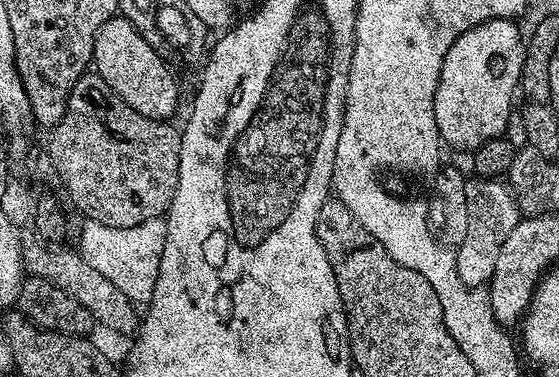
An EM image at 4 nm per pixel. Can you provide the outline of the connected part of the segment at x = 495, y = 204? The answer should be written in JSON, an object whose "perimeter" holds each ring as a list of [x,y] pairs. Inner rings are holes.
{"perimeter":[[[467,178],[466,196],[468,197],[468,233],[464,237],[464,241],[457,244],[456,269],[464,285],[471,288],[489,284],[492,273],[496,269],[496,260],[500,258],[500,248],[504,245],[504,237],[508,237],[508,233],[512,233],[512,229],[516,229],[520,212],[513,191],[502,179]]]}

